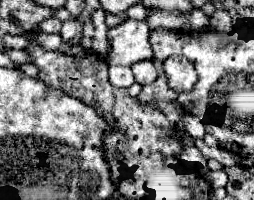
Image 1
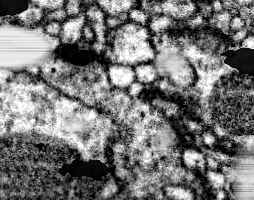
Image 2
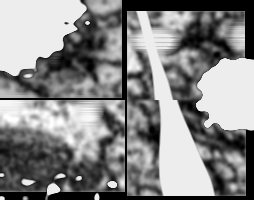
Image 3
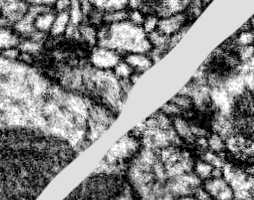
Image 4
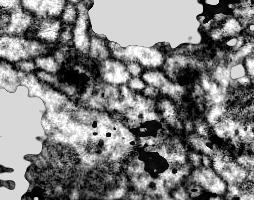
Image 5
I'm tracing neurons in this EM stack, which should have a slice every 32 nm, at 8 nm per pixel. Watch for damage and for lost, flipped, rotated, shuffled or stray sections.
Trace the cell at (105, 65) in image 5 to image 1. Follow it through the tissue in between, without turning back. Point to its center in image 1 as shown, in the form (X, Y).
(120, 76)

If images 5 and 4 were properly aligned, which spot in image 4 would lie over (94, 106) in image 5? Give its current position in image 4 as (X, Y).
(81, 91)

